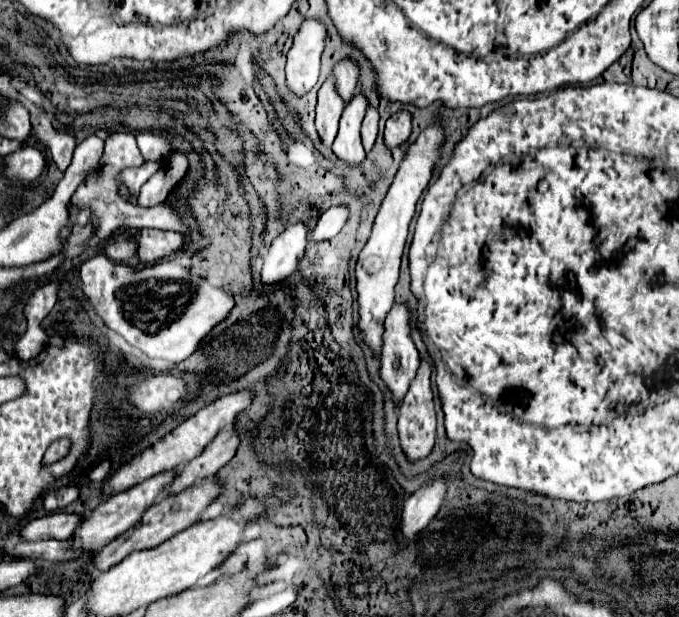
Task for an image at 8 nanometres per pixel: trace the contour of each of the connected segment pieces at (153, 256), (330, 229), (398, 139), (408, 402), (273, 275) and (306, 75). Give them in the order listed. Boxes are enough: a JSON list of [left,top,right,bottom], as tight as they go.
[[137,230,185,266],[309,204,349,240],[385,110,411,148],[399,360,435,460],[261,220,309,284],[287,18,327,92]]

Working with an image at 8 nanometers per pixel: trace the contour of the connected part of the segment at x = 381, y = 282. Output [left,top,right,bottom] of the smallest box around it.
[355,120,445,350]

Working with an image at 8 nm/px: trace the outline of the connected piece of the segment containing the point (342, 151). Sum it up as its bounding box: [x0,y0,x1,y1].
[333,90,369,164]

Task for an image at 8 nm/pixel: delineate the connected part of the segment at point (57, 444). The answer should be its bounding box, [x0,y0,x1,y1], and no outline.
[43,438,71,466]

